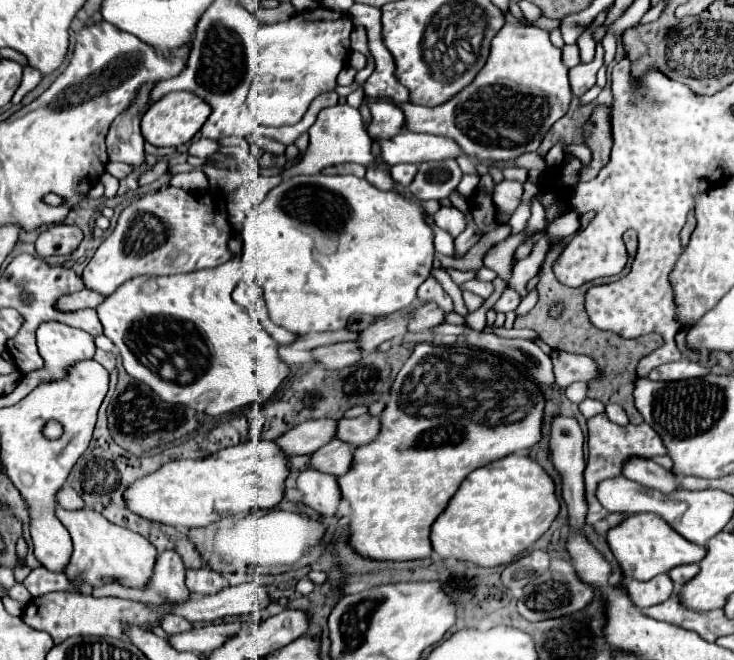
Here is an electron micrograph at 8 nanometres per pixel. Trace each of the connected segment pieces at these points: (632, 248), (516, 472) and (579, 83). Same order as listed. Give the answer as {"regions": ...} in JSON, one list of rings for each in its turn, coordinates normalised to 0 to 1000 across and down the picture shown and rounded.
{"regions":[[[[857,347],[850,353],[849,362],[850,362],[851,373],[853,373],[854,383],[856,383],[856,389],[857,389],[851,406],[841,417],[809,424],[811,432],[841,426],[846,420],[850,420],[850,417],[854,417],[858,412],[858,406],[860,406],[861,398],[864,395],[868,374],[869,374],[868,352],[862,347]]],[[[691,689],[647,711],[614,753],[587,802],[587,826],[598,844],[620,844],[655,859],[702,850],[753,792],[762,777],[756,735],[737,705],[718,689]]],[[[812,68],[808,95],[786,98],[786,102],[775,105],[775,126],[778,126],[778,138],[783,147],[792,147],[797,138],[802,138],[811,129],[811,114],[816,108],[816,102],[822,98],[819,83],[822,83],[822,71]]]]}

